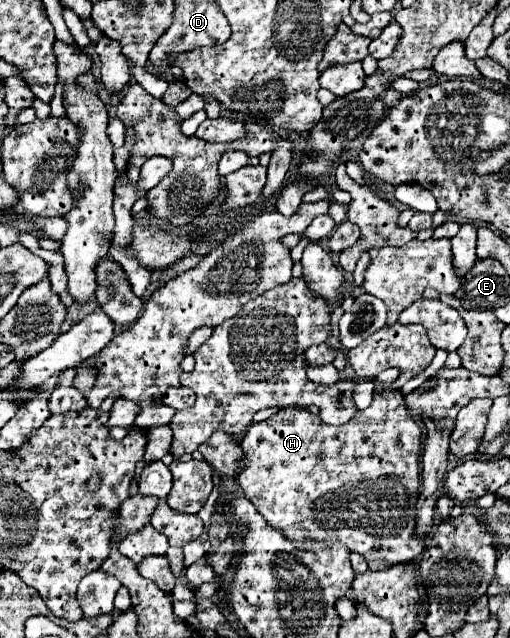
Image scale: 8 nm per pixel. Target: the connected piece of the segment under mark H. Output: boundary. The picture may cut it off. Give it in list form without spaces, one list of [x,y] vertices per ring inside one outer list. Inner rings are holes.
[[[399,391],[375,395],[367,409],[357,411],[357,415],[341,427],[325,425],[319,415],[313,415],[303,407],[283,407],[267,421],[253,423],[247,429],[241,441],[243,459],[237,483],[265,521],[283,529],[283,535],[291,541],[301,543],[305,539],[317,539],[327,545],[341,541],[349,551],[361,553],[371,571],[381,571],[397,563],[407,563],[425,549],[425,539],[415,535],[415,503],[421,486],[421,445],[421,429],[409,415]],[[363,481],[369,481],[371,489],[341,489]]]

